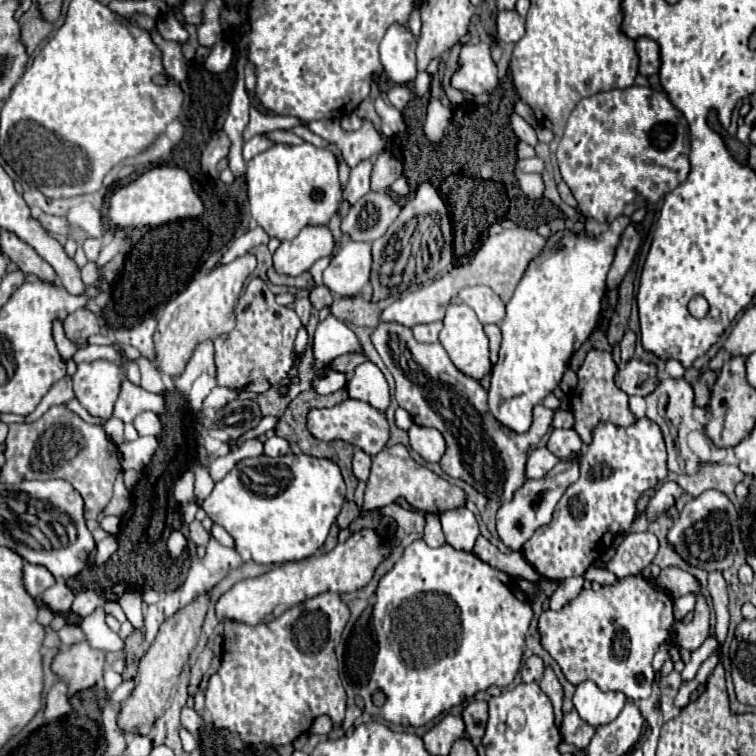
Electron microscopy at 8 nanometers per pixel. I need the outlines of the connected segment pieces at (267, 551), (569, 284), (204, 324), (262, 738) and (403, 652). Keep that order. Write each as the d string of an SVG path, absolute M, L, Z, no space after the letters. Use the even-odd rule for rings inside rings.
M284 455L284 457L254 457L242 459L236 467L214 485L212 495L204 501L202 509L206 515L222 525L236 541L236 551L250 551L256 563L286 563L300 561L318 551L318 547L326 541L332 521L336 521L346 495L346 485L340 475L340 469L330 459L318 459L310 455Z
M618 217L612 221L610 229L598 237L576 235L572 231L560 231L552 235L546 241L544 251L530 261L512 299L506 303L506 317L500 323L504 339L498 351L498 361L492 365L488 405L490 413L510 431L526 433L530 429L532 409L560 385L560 379L570 363L570 357L576 351L576 343L580 347L590 337L600 315L600 301L606 293L606 273L612 265L614 249L628 223L630 223L628 217Z
M244 253L228 265L218 265L206 277L192 279L190 285L182 293L178 293L178 297L166 303L166 307L162 309L158 329L154 333L156 367L160 373L166 373L170 377L182 373L186 361L192 355L192 349L200 341L216 339L218 335L234 329L232 311L240 295L240 289L244 287L244 281L254 273L254 269L256 269L256 255Z
M322 593L318 597L306 599L300 605L290 607L278 619L258 625L246 625L242 621L226 621L224 627L224 647L222 665L210 677L206 695L206 711L218 729L228 729L238 733L244 743L266 743L266 745L286 745L306 733L312 721L320 715L332 719L334 727L340 727L346 711L346 691L338 675L338 661L334 647L340 641L344 625L350 619L346 603L342 603L338 593Z
M418 539L404 549L398 563L380 579L372 617L378 635L378 655L370 681L360 689L364 709L394 725L420 727L490 685L506 687L514 681L526 649L524 635L532 621L532 609L514 577L490 567L472 553L456 551L450 545L432 549ZM376 689L386 695L382 707L372 703Z

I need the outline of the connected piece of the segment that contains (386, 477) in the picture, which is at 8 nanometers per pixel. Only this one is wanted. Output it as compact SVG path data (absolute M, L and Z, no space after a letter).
M392 445L392 447L384 447L372 459L372 473L366 483L366 493L364 493L364 509L378 509L388 503L394 503L400 497L404 497L414 509L434 513L434 515L442 515L450 509L458 509L466 505L466 493L460 487L448 483L446 479L432 473L424 465L418 465L410 457L404 445Z

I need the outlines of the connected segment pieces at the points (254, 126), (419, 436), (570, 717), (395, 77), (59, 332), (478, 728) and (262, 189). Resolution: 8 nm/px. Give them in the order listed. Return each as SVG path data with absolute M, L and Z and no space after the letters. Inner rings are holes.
M252 105L250 109L250 123L242 133L242 139L248 141L258 133L268 133L268 131L276 131L276 129L290 129L294 125L300 125L298 119L294 117L280 117L280 115L262 115L262 111L258 111L258 107Z
M412 425L408 429L410 447L424 459L424 461L440 461L446 451L446 441L438 429Z
M572 709L566 717L564 717L564 723L562 723L562 737L566 743L572 743L576 747L588 747L596 729L590 727L588 723L584 723L578 713Z
M390 25L380 41L380 59L390 81L396 85L414 83L416 79L416 39L410 29Z
M60 321L54 323L54 341L56 341L58 353L62 355L64 361L72 359L72 355L78 351L78 343L74 343L72 339L68 339L68 337L64 335L64 329L62 329L62 323L60 323Z
M472 701L464 707L462 719L466 723L466 733L470 739L482 739L484 725L488 721L488 703L486 701Z
M276 143L272 149L256 155L252 161L248 161L246 169L246 183L248 183L248 199L250 199L250 213L252 219L270 235L280 241L294 239L302 227L306 225L328 225L332 215L338 211L342 201L342 185L338 179L338 165L334 153L328 149L318 149L310 143L302 145L286 145ZM314 191L322 193L322 199L316 201L312 195Z

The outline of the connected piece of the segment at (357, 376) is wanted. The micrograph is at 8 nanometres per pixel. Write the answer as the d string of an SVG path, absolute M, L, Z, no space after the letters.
M366 361L356 367L352 379L348 381L350 399L364 401L378 411L386 411L390 405L390 391L382 371L372 363Z

